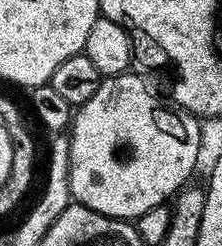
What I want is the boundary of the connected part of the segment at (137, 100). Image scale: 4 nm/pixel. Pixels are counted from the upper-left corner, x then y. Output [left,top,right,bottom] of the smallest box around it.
[68,75,203,221]

